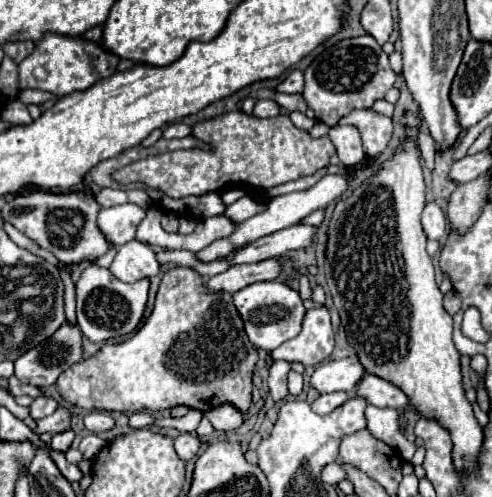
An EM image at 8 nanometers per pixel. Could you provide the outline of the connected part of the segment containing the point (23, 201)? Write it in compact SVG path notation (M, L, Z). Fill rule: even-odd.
M31 190L11 198L3 206L1 214L3 214L3 220L11 222L19 232L27 234L41 248L51 250L61 262L79 262L89 256L99 258L111 248L111 244L105 240L105 236L97 228L99 204L95 202L93 194L87 194L87 192L53 194L43 190Z

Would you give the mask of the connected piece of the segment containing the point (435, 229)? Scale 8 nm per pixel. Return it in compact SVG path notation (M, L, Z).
M429 202L423 210L423 216L421 216L421 224L423 224L423 230L425 230L425 236L429 240L441 240L445 234L447 234L447 220L445 220L445 214L443 210L435 204L435 202Z

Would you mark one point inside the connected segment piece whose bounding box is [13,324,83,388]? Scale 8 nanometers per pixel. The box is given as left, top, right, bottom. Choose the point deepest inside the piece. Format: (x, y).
(40, 366)

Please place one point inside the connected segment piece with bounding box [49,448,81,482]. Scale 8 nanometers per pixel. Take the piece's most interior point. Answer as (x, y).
(70, 471)

